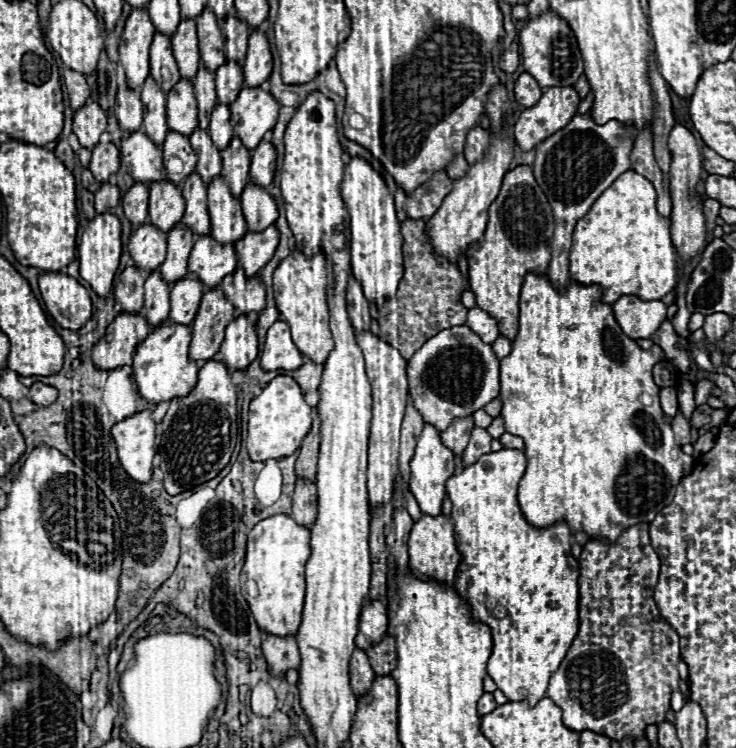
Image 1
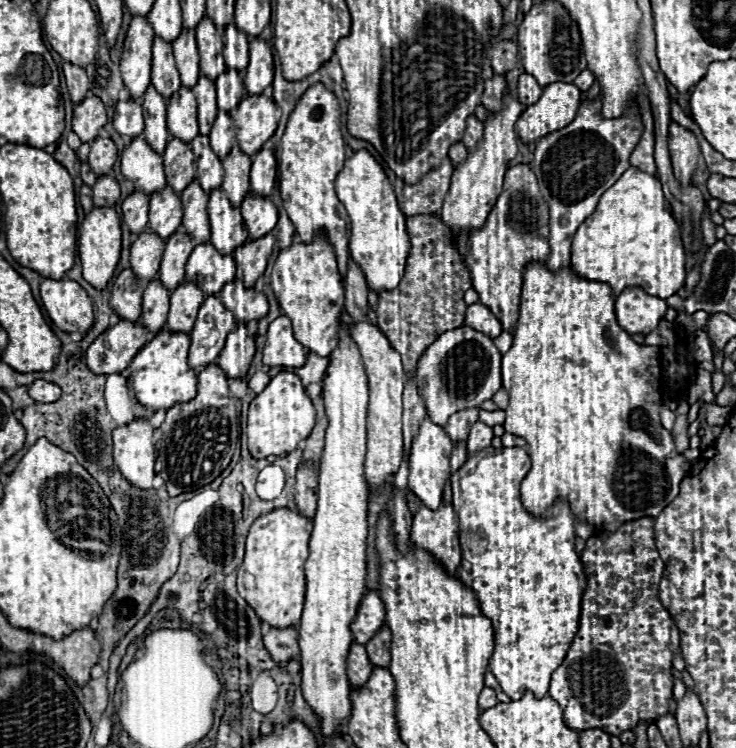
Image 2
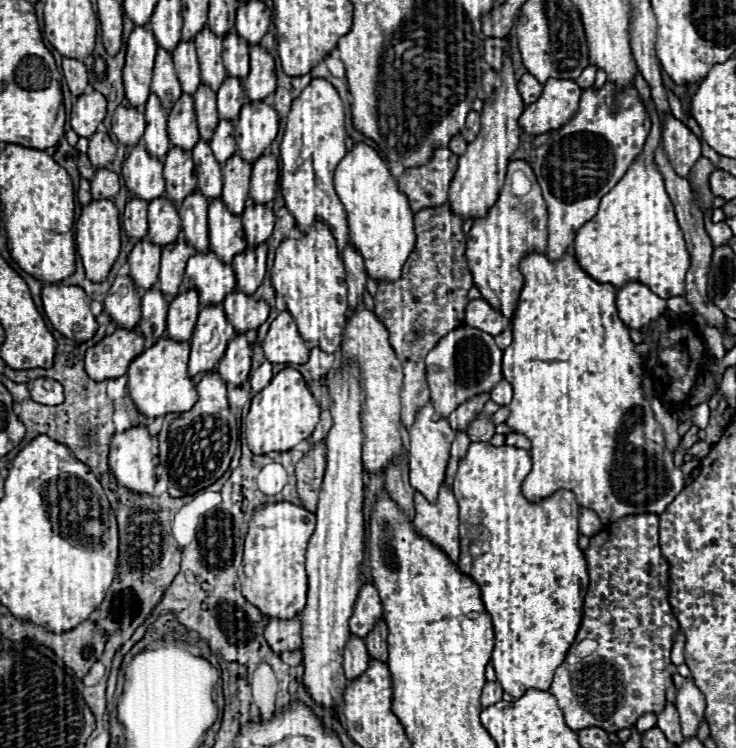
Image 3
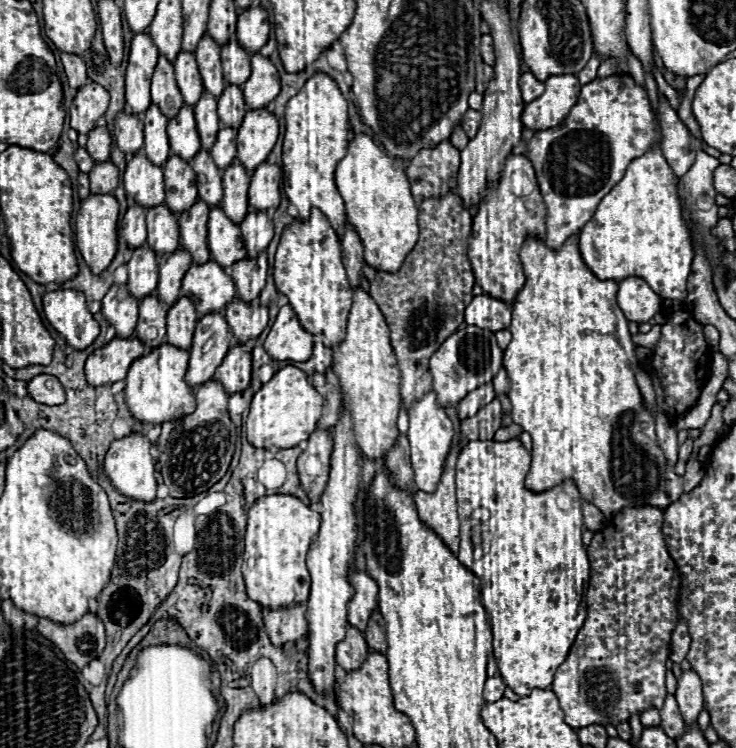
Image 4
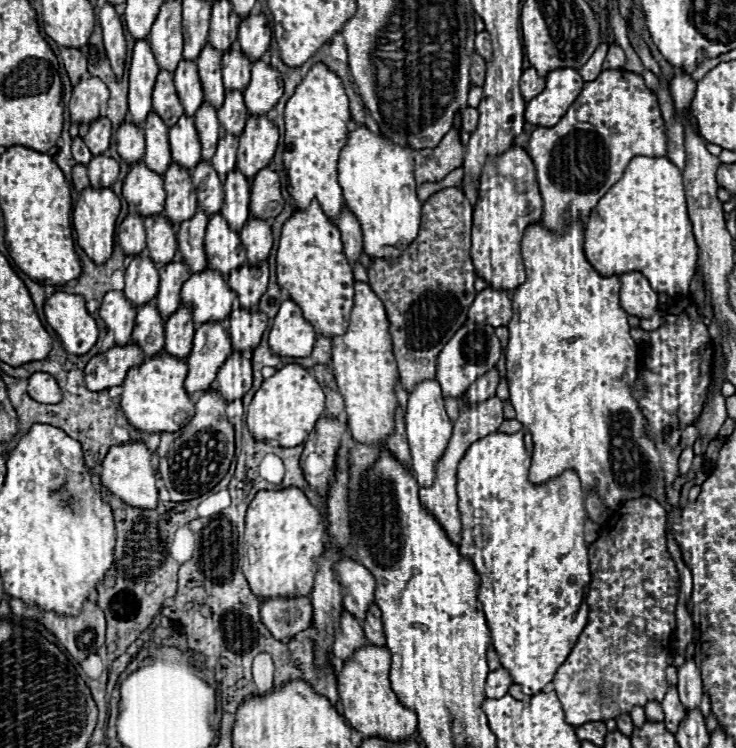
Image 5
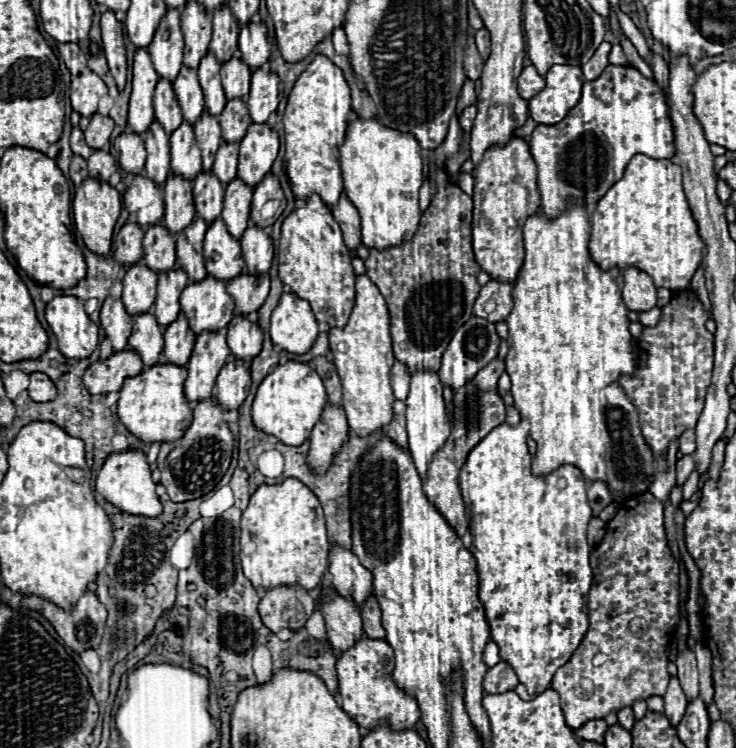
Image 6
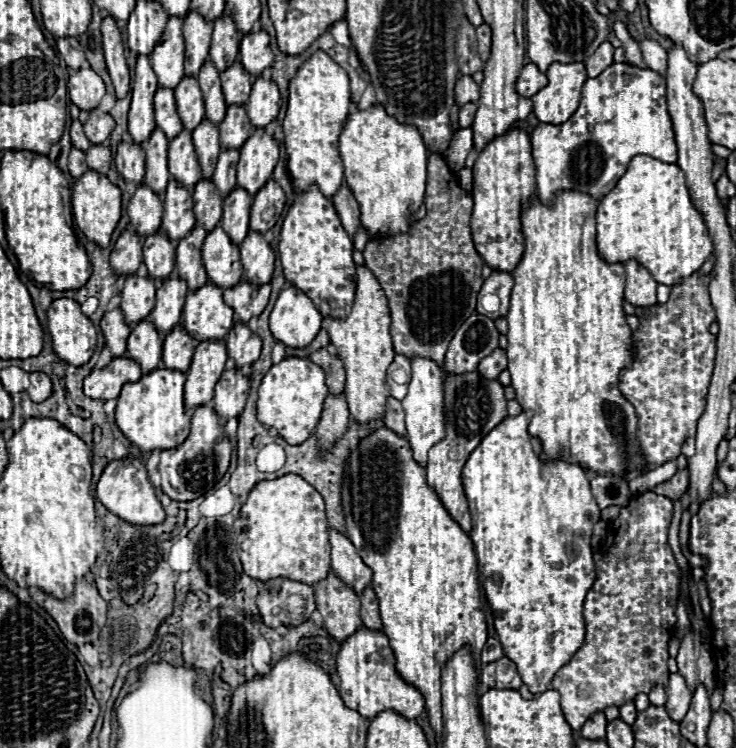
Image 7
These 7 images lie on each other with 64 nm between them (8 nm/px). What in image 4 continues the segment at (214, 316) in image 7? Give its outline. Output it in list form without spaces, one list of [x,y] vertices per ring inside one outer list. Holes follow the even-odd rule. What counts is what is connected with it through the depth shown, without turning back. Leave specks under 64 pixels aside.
[[[216,262],[190,266],[182,280],[180,296],[194,298],[198,318],[214,312],[222,312],[228,302],[234,300],[236,290],[232,278]]]

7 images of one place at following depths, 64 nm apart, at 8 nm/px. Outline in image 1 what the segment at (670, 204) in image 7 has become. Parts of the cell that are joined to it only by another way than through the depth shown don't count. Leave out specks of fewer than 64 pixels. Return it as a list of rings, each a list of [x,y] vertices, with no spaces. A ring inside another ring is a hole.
[[[634,170],[624,172],[610,188],[606,188],[602,196],[594,202],[590,212],[582,220],[578,220],[574,228],[574,240],[570,248],[570,278],[580,284],[600,284],[604,288],[602,300],[608,304],[614,304],[622,294],[636,294],[642,300],[660,300],[668,292],[672,292],[680,278],[680,256],[672,246],[670,218],[658,214],[656,200],[658,194],[652,182]]]

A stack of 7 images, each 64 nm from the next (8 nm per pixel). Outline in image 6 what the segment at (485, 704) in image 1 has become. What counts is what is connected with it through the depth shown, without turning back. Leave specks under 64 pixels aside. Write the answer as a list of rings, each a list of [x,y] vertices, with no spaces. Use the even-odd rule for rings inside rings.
[[[500,660],[496,666],[486,670],[484,690],[488,694],[500,694],[500,692],[506,692],[506,690],[514,690],[518,684],[520,684],[518,676],[514,674],[514,670],[504,660]]]

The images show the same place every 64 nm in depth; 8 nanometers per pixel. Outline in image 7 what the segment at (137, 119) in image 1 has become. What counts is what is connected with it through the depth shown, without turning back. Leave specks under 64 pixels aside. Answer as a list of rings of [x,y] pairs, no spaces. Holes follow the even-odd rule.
[[[124,140],[118,146],[114,164],[116,164],[118,174],[126,182],[132,182],[134,186],[140,186],[142,184],[144,174],[146,174],[144,172],[144,150],[138,144],[134,144],[132,140]]]

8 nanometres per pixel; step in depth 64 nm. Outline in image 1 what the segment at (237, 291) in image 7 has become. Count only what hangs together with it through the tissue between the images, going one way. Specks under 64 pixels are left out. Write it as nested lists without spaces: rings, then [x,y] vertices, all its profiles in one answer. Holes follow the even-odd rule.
[[[268,226],[262,232],[248,232],[242,240],[234,244],[238,252],[238,262],[248,278],[254,278],[274,256],[274,250],[278,246],[278,230],[274,226]]]

